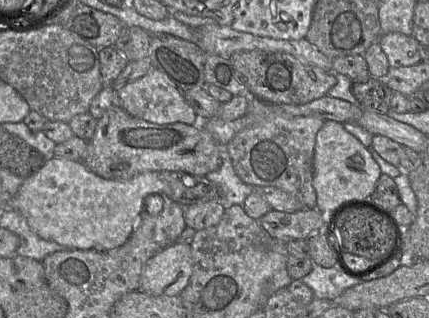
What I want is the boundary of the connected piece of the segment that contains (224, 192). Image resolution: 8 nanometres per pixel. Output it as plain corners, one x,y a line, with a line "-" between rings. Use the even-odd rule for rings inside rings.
224,148
224,155
223,161
221,166
213,172
206,174
205,176
208,180
214,183
218,190
219,190
219,203
224,208
224,210
232,207
233,205
242,205
245,199
248,197
249,194
252,193
254,187
261,187
261,186
252,186
244,183
235,173
231,159

